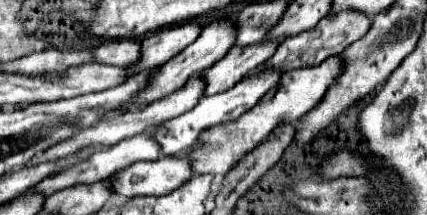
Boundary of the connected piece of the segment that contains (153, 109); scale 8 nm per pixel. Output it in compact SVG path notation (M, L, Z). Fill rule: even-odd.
M191 76L177 92L161 98L161 100L155 100L153 104L147 104L147 108L135 108L131 112L117 112L113 116L107 116L107 120L101 120L95 128L87 128L83 132L77 132L75 136L51 146L47 152L35 156L31 162L27 162L27 166L35 166L35 164L41 164L41 162L55 162L55 160L63 160L67 156L73 156L73 154L79 154L83 150L89 150L89 148L95 148L95 146L115 146L117 142L125 140L125 138L131 138L131 136L137 136L145 130L153 130L159 128L159 124L165 124L167 120L175 118L175 116L181 116L183 112L195 108L195 104L203 98L205 94L205 78L203 76Z

